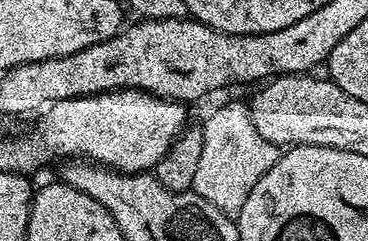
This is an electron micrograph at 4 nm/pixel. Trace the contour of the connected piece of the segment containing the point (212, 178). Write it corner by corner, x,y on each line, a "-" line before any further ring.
227,101
219,105
201,125
203,147
201,160
197,163
197,175
193,175
191,189
201,199
209,199
213,207
228,215
237,215
249,199
249,191
257,187
257,179
277,163
280,146
269,143
261,137
253,125
251,110
239,101

